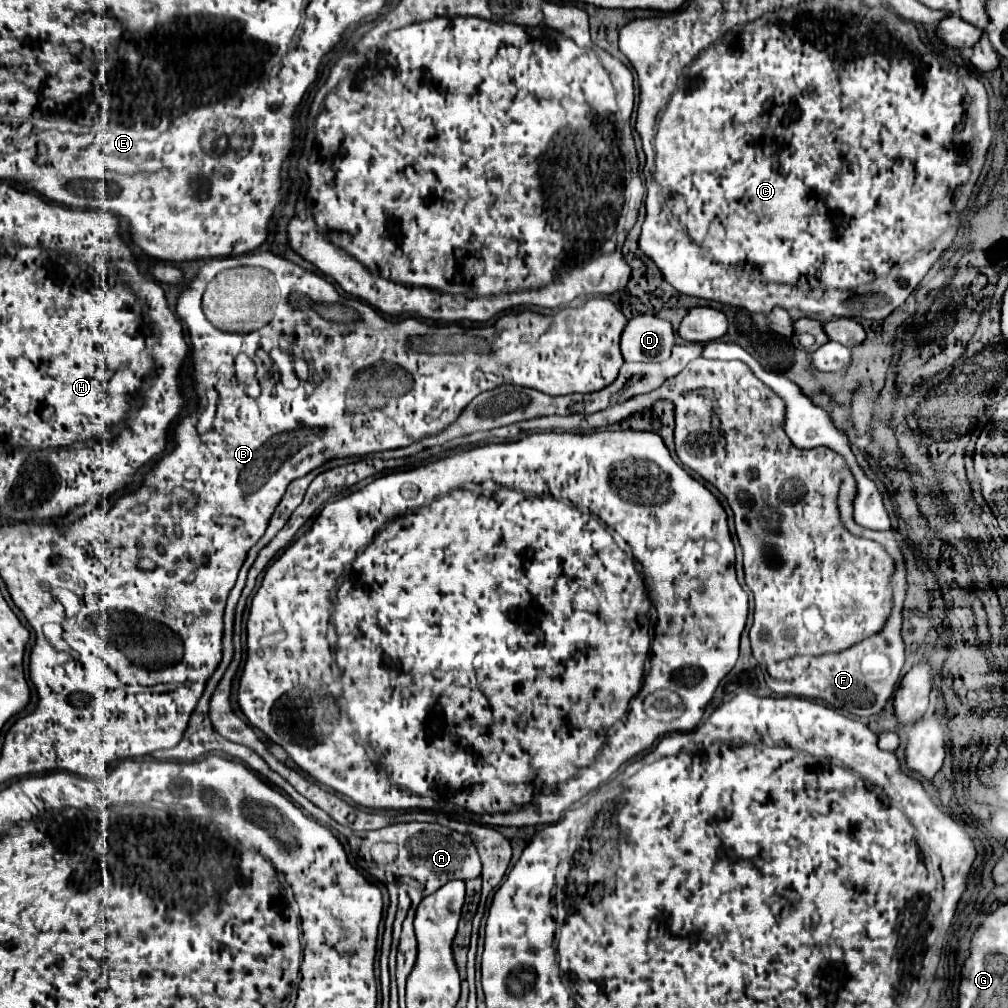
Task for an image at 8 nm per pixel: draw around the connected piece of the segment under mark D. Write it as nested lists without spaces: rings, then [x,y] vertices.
[[[656,316],[628,320],[622,334],[622,356],[626,362],[664,362],[674,346],[672,324]]]

